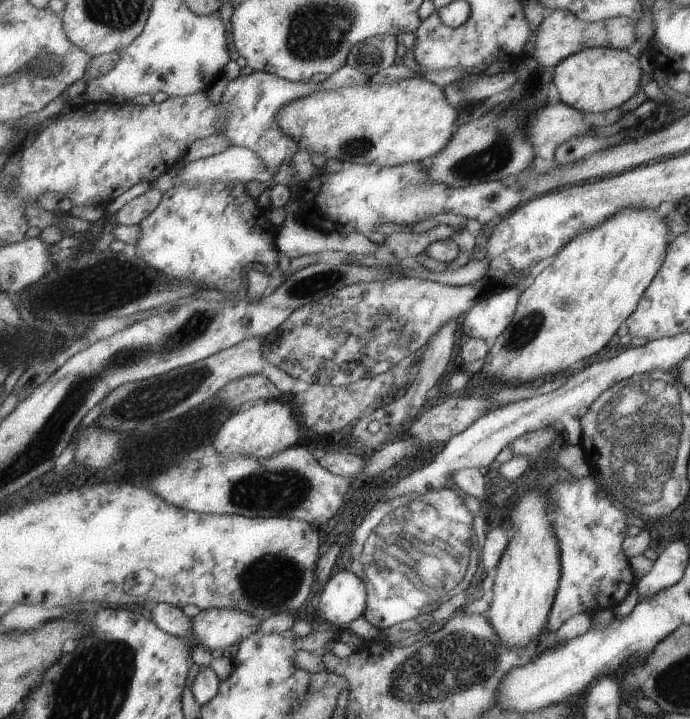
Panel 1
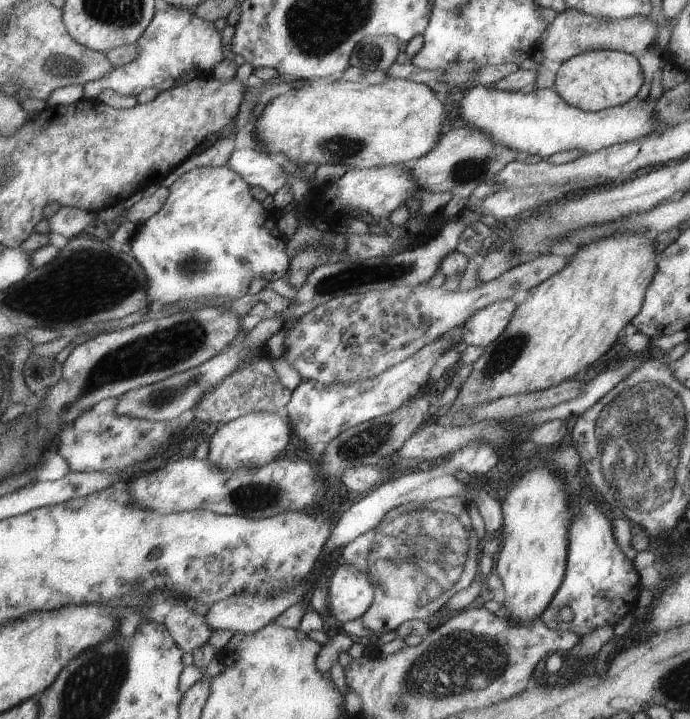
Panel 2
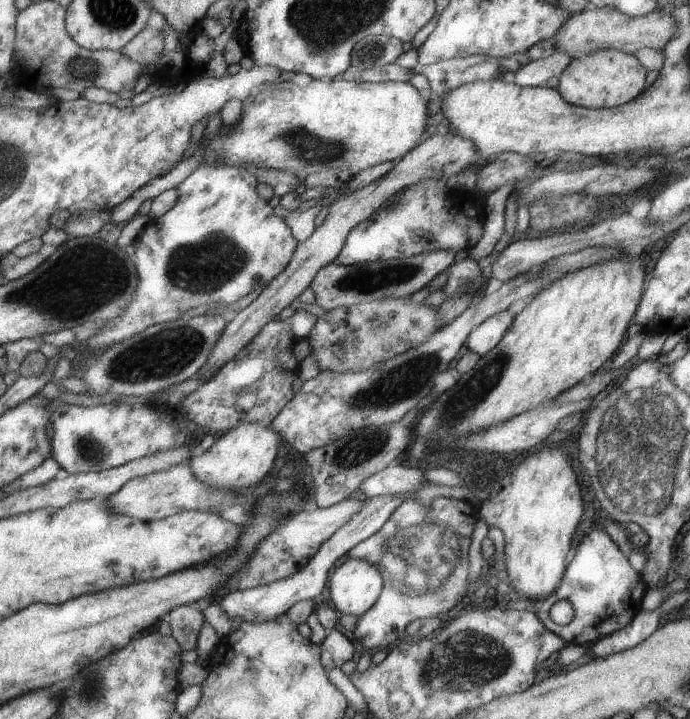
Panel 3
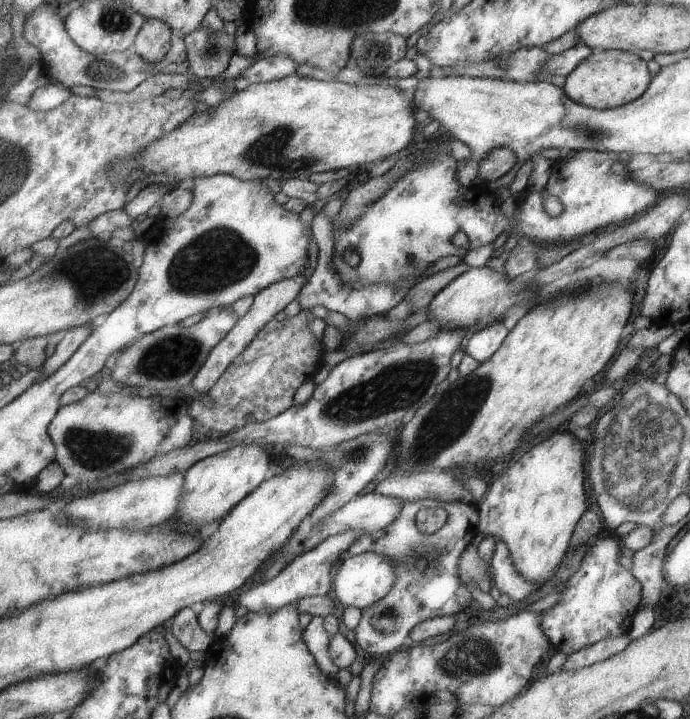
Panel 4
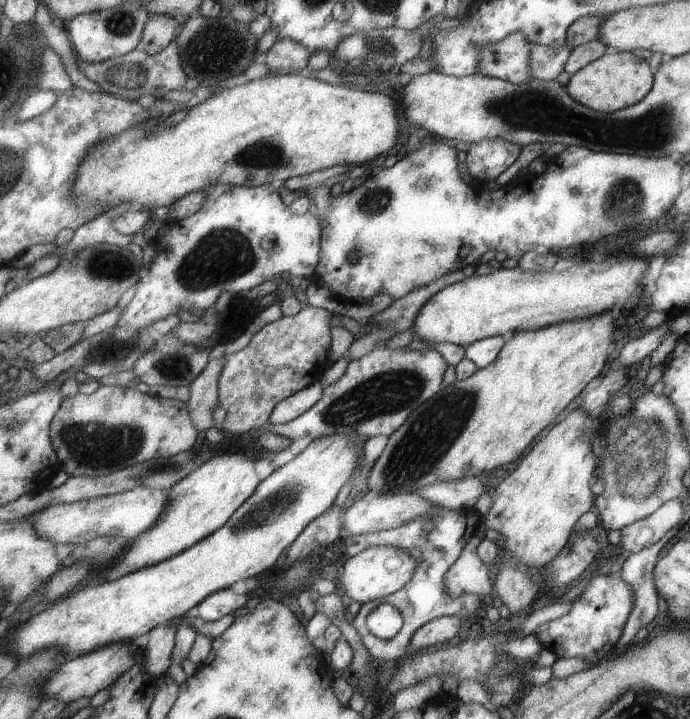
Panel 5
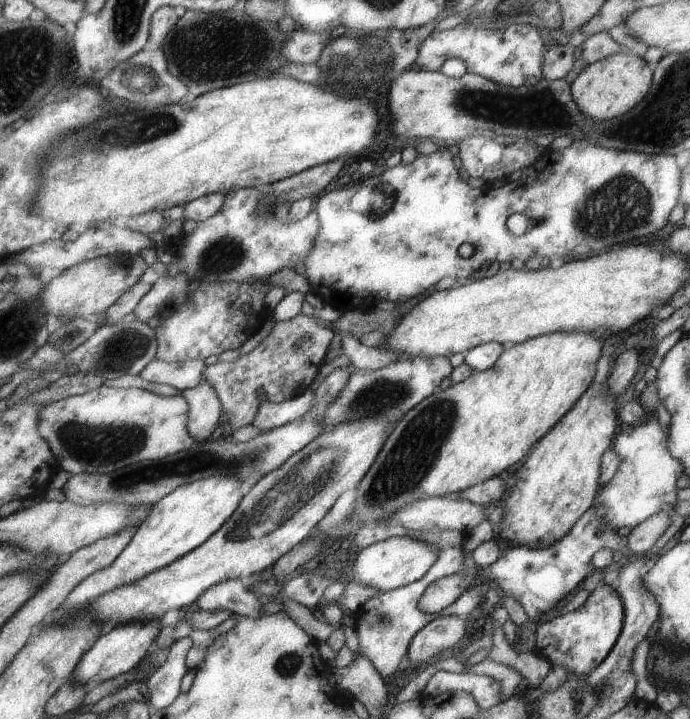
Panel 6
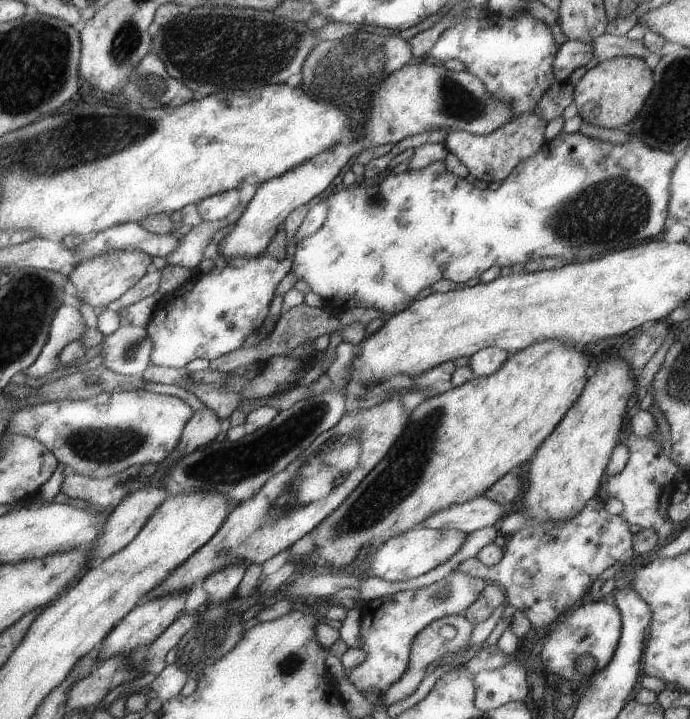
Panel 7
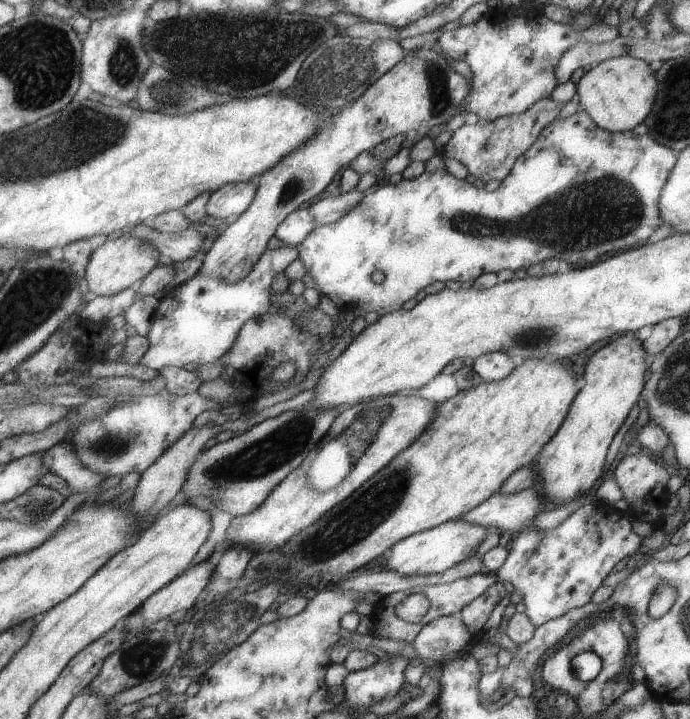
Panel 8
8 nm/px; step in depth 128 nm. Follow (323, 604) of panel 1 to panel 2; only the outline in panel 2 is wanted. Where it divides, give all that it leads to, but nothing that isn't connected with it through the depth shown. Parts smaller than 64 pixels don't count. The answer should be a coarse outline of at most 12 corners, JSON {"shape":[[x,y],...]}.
{"shape":[[343,563],[328,583],[329,615],[359,619],[373,602],[373,585]]}

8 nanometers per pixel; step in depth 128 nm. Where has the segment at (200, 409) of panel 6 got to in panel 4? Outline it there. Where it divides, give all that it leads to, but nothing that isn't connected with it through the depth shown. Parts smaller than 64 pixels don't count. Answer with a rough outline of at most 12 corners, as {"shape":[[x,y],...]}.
{"shape":[[269,284],[213,346],[191,386],[206,391],[306,284]]}

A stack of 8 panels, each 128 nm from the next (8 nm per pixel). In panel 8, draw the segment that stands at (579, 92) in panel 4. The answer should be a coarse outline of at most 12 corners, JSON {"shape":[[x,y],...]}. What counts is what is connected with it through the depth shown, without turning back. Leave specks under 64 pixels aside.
{"shape":[[612,57],[576,85],[598,128],[631,131],[653,105],[654,72]]}

